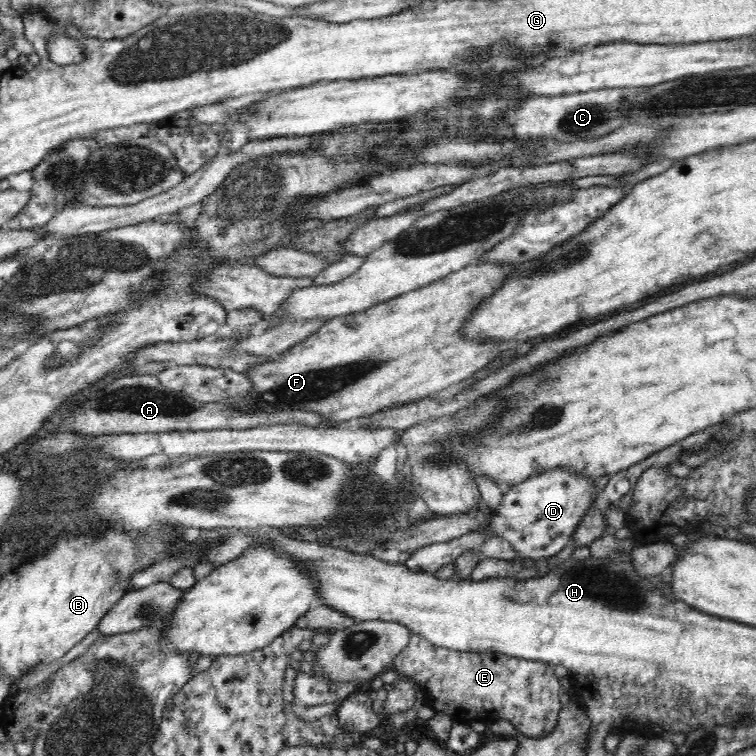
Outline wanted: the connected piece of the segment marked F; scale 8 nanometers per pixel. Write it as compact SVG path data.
M470 264L461 268L459 271L451 272L450 275L443 276L439 281L431 282L426 287L416 289L397 296L396 298L387 300L384 303L375 304L368 308L368 311L356 312L344 316L338 316L331 318L323 324L323 327L319 328L319 331L313 332L307 339L297 342L291 349L286 352L281 352L277 355L270 355L263 363L256 363L249 368L249 371L243 373L251 380L251 389L247 392L247 395L243 397L230 398L228 397L225 402L239 410L240 412L267 412L268 414L274 414L278 410L305 410L306 412L317 412L321 414L321 417L325 422L332 422L336 424L338 422L344 422L344 420L350 420L351 418L362 418L370 416L370 414L376 414L376 412L382 412L382 410L388 410L392 406L399 406L400 404L406 404L406 402L416 402L416 400L422 400L452 384L458 384L461 380L466 380L472 377L472 375L482 368L486 368L487 364L494 360L505 348L511 346L510 342L502 340L472 340L463 336L463 324L465 320L471 315L471 312L478 308L478 304L484 302L484 297L490 296L497 288L505 281L505 278L517 267L517 264Z

